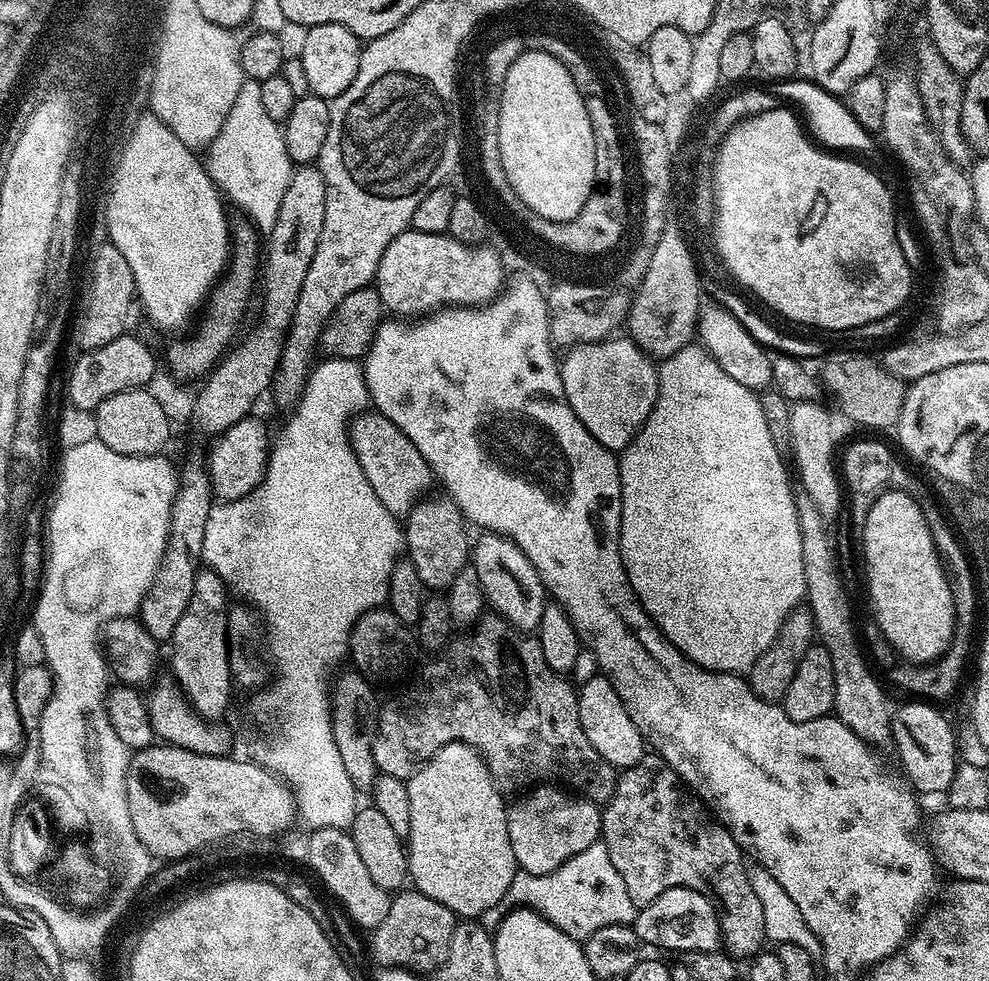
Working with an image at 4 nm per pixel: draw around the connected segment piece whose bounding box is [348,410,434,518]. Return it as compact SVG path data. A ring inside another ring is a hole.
M375 410L364 411L351 421L348 441L352 444L360 469L366 474L366 482L370 482L370 486L374 486L374 494L378 494L378 502L382 502L392 516L407 517L412 506L419 504L427 493L424 491L434 484L432 468L422 454L418 454L418 446L414 446L414 442L410 442L410 438L406 438L406 434L402 434L394 422Z

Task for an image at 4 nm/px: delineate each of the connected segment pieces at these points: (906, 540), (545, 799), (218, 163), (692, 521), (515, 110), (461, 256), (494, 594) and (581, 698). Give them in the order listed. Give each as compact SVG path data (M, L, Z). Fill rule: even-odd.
M909 492L882 494L874 506L870 506L862 528L868 596L872 599L872 612L881 634L905 661L932 663L952 645L952 636L956 633L956 603L920 501Z
M560 786L533 787L529 796L508 804L510 846L514 846L514 858L521 872L550 874L558 870L562 862L574 858L574 854L582 854L586 846L601 839L601 805L563 787L552 787Z
M245 79L225 124L207 147L202 163L221 193L231 203L233 200L261 233L270 233L278 218L282 194L286 194L294 165L288 157L281 125L268 117L262 106L260 81Z
M699 343L686 345L678 354L665 356L659 361L660 385L658 398L646 418L646 422L627 448L619 453L620 485L622 486L622 514L620 515L620 557L628 575L630 586L653 624L678 651L688 659L708 669L709 672L735 672L744 674L753 662L774 642L784 621L791 612L801 607L805 599L804 567L802 566L802 534L796 530L796 516L792 516L792 504L796 500L788 485L788 472L784 460L776 449L768 416L760 405L755 391L742 382L734 382L722 366Z
M523 52L504 79L499 114L498 146L514 194L535 216L554 222L574 218L597 182L590 114L570 70L548 52Z
M409 230L386 246L386 254L378 262L374 287L389 313L400 318L420 318L445 306L487 305L505 287L504 271L506 264L498 262L487 246L463 244L447 234Z
M484 532L477 540L475 537L470 548L470 567L478 570L478 582L482 582L485 601L495 615L522 632L531 633L539 629L546 589L540 581L538 570L534 570L534 562L518 550L510 537L499 536L497 532Z
M597 674L585 684L579 685L576 701L578 702L578 718L582 722L582 730L586 730L586 738L590 738L590 746L606 758L613 768L623 770L634 766L646 755L646 741L644 735L630 722L630 714L618 698L618 690L609 682L608 677Z

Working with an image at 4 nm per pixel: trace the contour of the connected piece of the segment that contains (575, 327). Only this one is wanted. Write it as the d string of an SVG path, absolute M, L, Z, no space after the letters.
M553 283L546 292L546 299L548 302L548 325L550 326L550 334L552 335L552 343L557 349L567 350L569 348L575 348L578 344L595 344L598 340L607 340L617 331L616 327L623 325L628 319L628 309L630 307L630 296L629 293L624 293L625 290L620 286L605 286L604 284L594 285L582 285L582 286L571 286L571 287L562 287L559 288L557 284Z

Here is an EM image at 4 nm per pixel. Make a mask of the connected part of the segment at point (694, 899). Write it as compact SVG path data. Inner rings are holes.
M678 886L663 891L654 902L637 911L632 927L643 945L678 950L681 954L714 952L722 944L720 920L711 899L690 887Z

